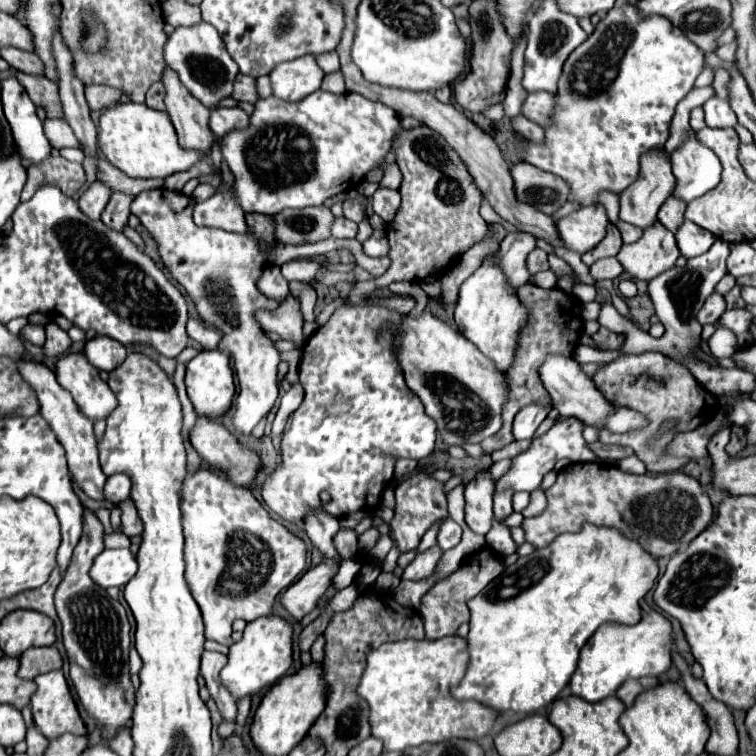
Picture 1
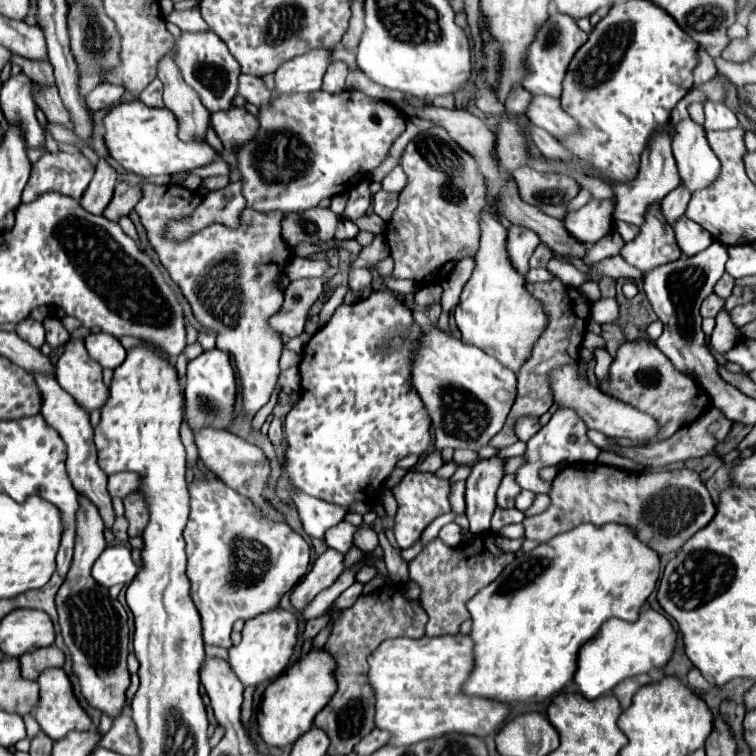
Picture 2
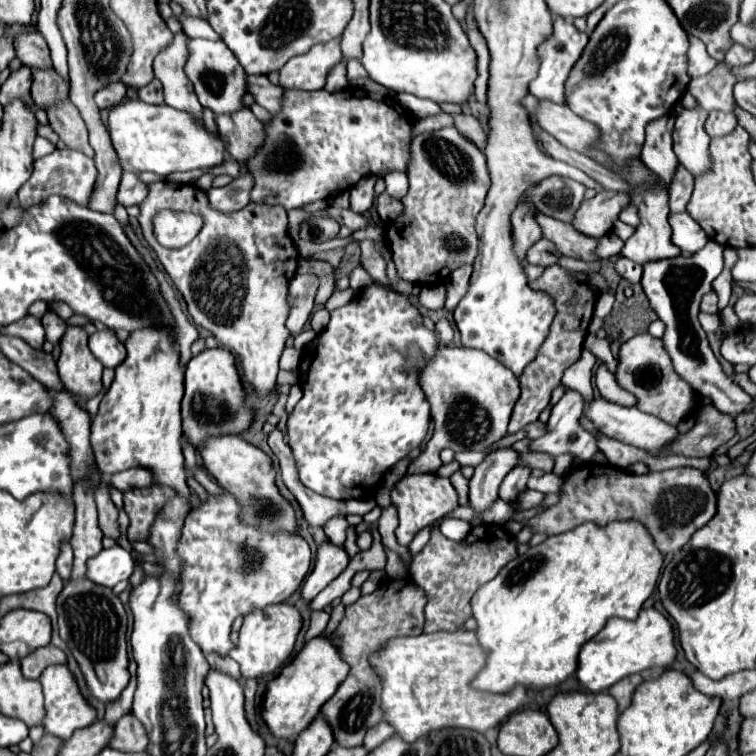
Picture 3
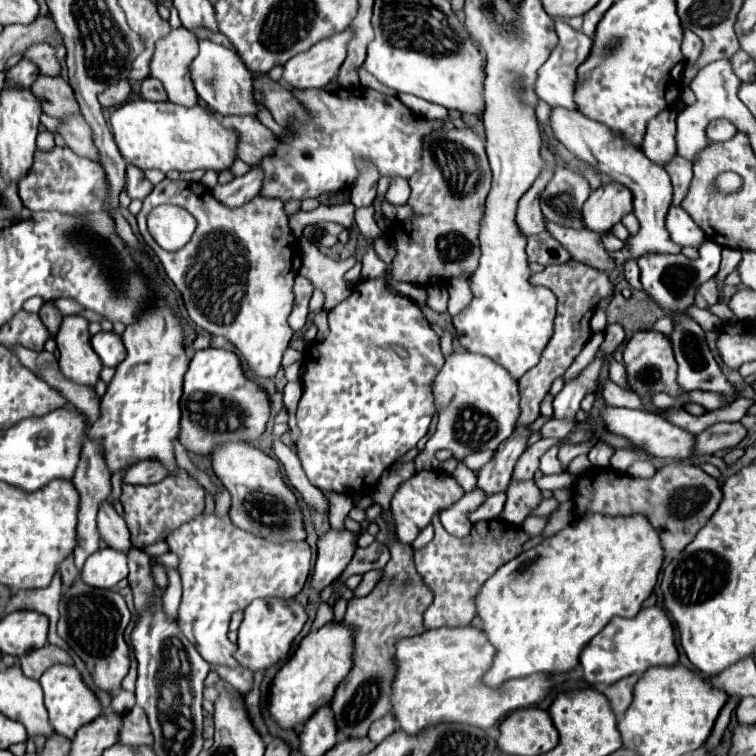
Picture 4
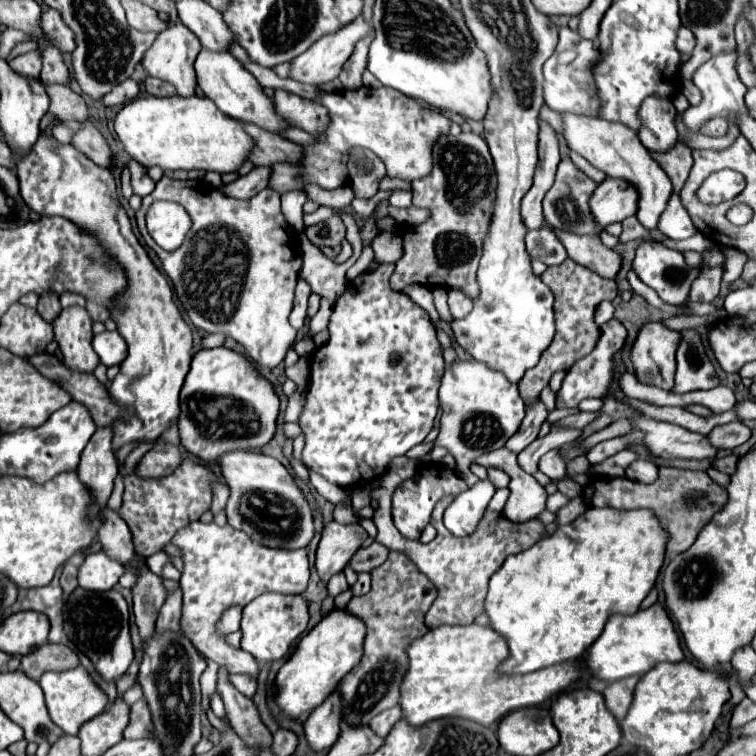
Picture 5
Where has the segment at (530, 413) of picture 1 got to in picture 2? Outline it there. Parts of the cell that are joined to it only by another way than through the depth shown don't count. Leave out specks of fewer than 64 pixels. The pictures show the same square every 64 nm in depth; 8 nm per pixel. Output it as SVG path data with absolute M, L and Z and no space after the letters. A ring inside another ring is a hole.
M524 416L516 422L516 436L524 442L528 442L536 432L540 430L540 424L538 424L538 418L530 418L530 416Z

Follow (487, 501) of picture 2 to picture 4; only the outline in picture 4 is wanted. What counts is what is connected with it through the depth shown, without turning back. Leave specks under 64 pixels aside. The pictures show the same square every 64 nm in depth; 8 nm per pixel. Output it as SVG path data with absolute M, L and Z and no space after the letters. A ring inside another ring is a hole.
M516 428L514 434L504 440L498 450L496 456L492 458L492 462L488 462L480 474L478 474L478 488L482 488L488 496L496 494L496 492L504 492L510 484L512 478L512 468L518 460L518 456L526 450L526 442L530 438L530 428Z

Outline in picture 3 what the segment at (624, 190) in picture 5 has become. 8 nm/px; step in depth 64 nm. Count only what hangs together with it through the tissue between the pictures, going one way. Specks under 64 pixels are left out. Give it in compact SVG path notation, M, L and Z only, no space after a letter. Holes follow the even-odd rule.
M602 190L594 198L582 202L572 226L586 236L602 238L618 220L624 204L628 204L628 196L620 196L620 192L612 190Z

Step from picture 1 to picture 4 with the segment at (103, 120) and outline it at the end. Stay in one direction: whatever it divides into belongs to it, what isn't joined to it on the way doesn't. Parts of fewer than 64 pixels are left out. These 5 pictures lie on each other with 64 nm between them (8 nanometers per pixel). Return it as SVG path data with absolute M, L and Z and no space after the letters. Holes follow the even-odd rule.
M130 100L116 108L110 118L114 140L122 156L142 168L158 168L162 172L178 170L230 170L236 160L236 134L220 124L216 114L196 104L196 108L184 108L172 102L148 102L148 100Z

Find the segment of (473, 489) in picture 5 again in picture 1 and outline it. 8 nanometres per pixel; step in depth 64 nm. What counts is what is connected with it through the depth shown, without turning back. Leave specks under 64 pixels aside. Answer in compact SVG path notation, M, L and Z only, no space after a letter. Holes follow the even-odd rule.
M446 518L438 532L438 544L442 550L450 550L460 542L460 536L462 536L462 528L452 518Z

